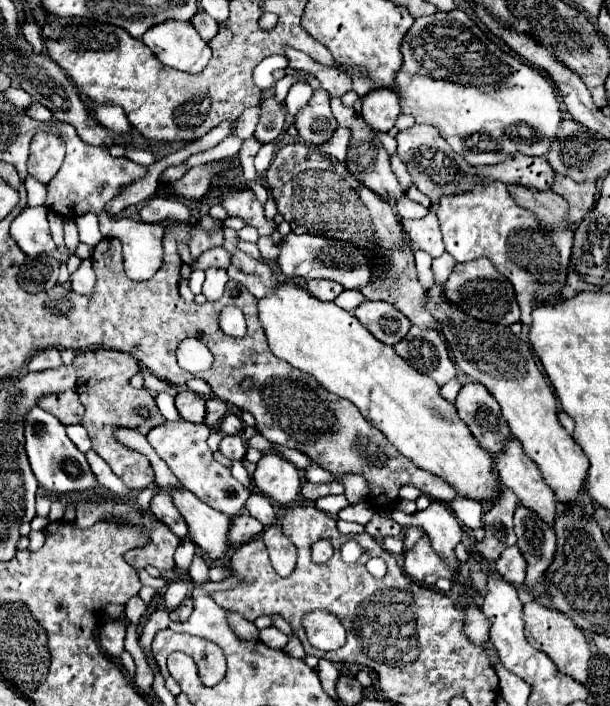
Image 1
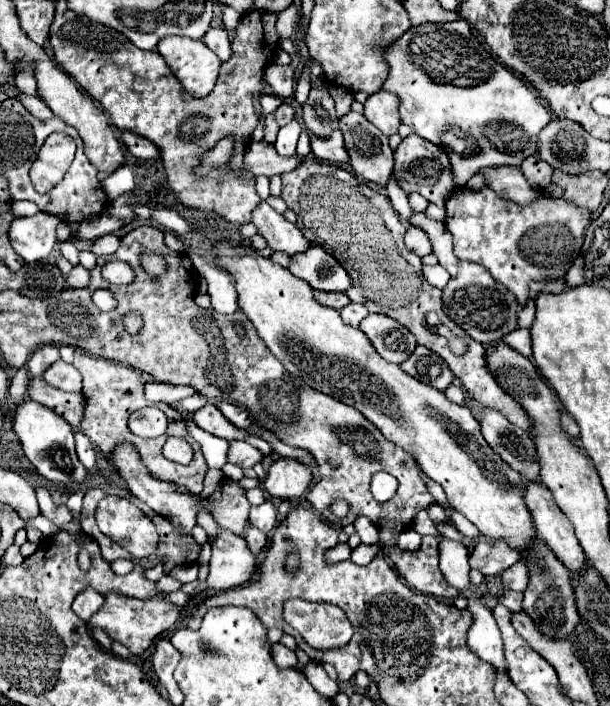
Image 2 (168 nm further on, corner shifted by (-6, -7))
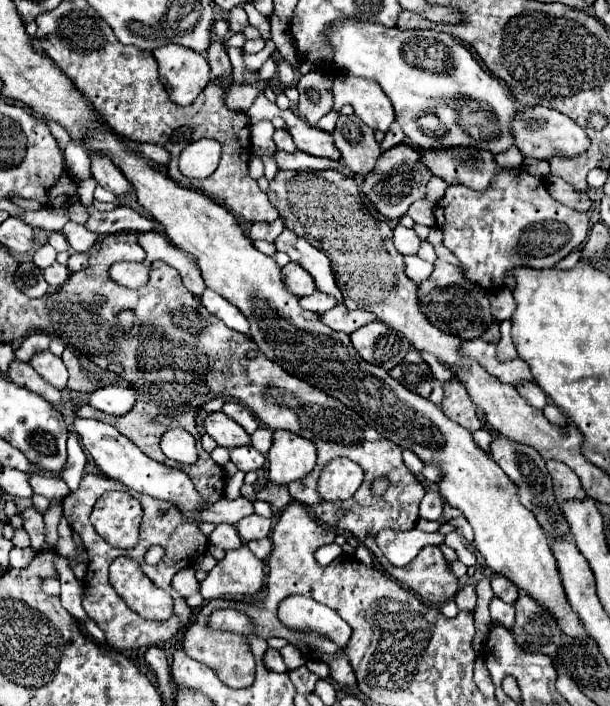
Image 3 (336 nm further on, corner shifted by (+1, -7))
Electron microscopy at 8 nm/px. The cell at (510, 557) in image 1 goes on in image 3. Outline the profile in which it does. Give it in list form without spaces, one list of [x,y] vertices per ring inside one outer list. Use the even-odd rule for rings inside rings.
[[[493,575],[491,587],[493,587],[495,595],[497,595],[501,601],[505,601],[505,603],[513,603],[513,601],[519,597],[517,585],[515,585],[513,581],[509,581],[507,577],[503,577],[503,575]]]

